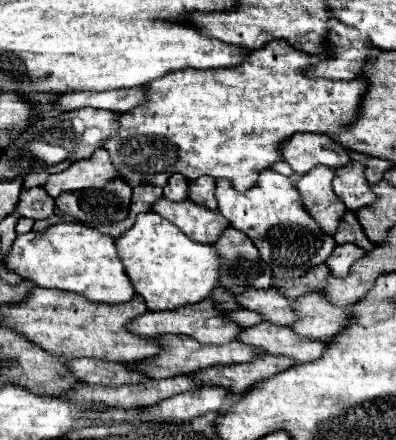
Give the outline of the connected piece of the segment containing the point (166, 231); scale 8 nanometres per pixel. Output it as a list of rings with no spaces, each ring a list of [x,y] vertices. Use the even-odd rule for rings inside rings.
[[[154,212],[138,214],[136,224],[116,240],[116,246],[118,246],[118,254],[124,262],[126,274],[130,276],[136,292],[140,296],[144,296],[150,310],[176,310],[180,306],[192,306],[192,304],[208,298],[218,284],[220,254],[216,252],[216,248],[210,244],[192,242],[182,230],[178,230],[178,226],[164,220],[160,214],[154,214]]]

